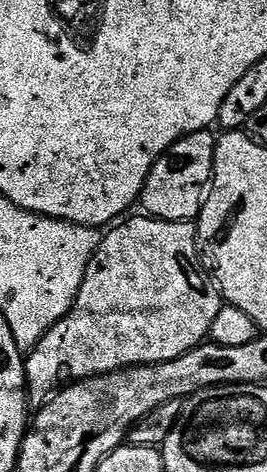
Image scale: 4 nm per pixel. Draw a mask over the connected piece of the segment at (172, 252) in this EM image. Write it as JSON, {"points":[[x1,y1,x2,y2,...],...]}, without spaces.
{"points":[[145,214,137,215,131,215,125,222,115,223,103,235,92,262,88,262,88,270,84,274,84,282,76,294,76,302,72,306,72,310,68,310,68,314,64,318,60,318,60,322,56,322,56,326,52,326,52,330,48,330,48,334,44,334,44,338,40,338,40,342,35,348,29,349,25,362,26,386,28,400,31,405,41,406,45,404,53,393,63,387,64,382,87,380,89,376,103,376,109,372,121,372,124,368,136,368,143,364,163,364,169,360,180,358,185,352,191,352,193,348,197,348,209,337,212,322,216,319,216,314,220,314,220,310,224,307,224,301,221,295,212,287,211,281,207,277,207,281,202,277,200,245,195,225,190,222,155,220]]}

